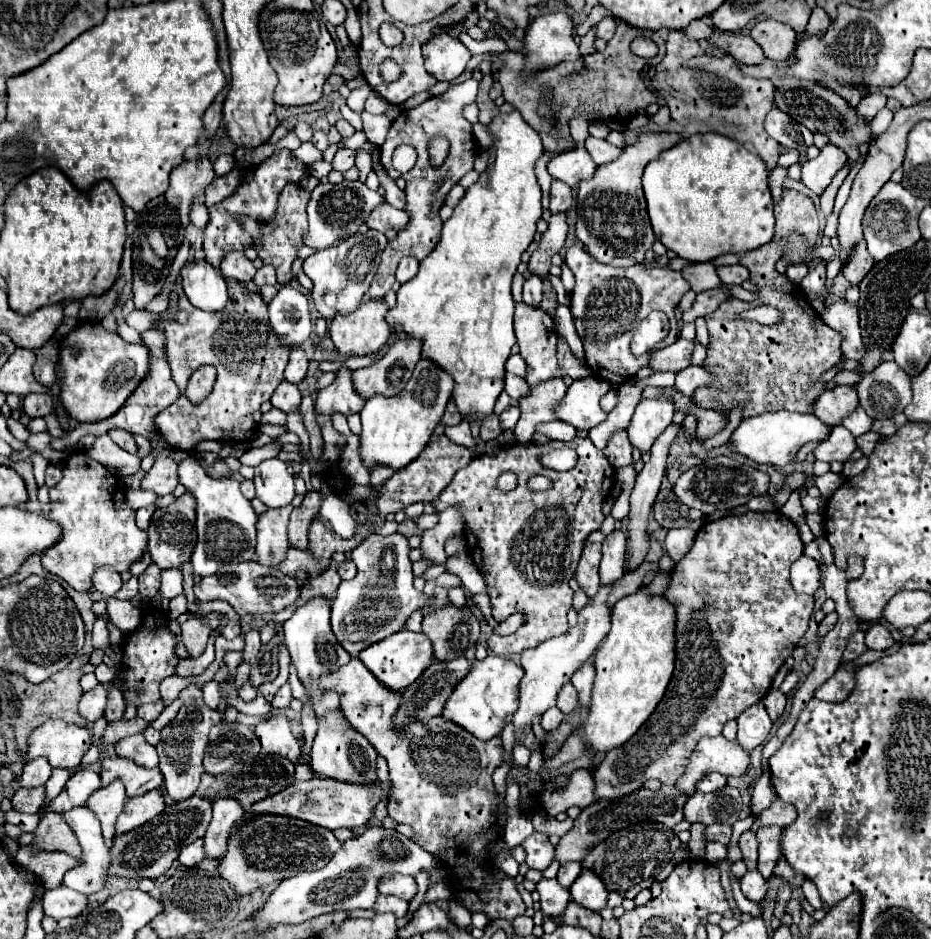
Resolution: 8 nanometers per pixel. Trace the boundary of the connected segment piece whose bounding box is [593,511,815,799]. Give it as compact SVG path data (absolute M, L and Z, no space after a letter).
M779 511L745 513L741 517L727 515L717 521L707 521L695 537L691 551L681 559L673 573L665 597L677 609L677 661L665 697L641 729L621 747L605 755L593 779L597 783L597 799L617 799L639 789L647 779L659 779L665 785L675 785L689 765L693 747L705 735L721 735L723 725L737 719L753 703L761 701L793 647L801 641L813 615L815 597L793 591L789 567L803 555L797 525Z

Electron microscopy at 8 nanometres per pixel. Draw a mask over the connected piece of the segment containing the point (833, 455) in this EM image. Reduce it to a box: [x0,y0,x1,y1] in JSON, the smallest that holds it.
[813,425,857,463]

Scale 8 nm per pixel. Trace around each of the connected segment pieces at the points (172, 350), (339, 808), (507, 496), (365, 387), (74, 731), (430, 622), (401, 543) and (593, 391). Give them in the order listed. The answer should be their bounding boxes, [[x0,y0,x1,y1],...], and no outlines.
[[155,283,291,451],[241,775,389,831],[431,437,615,655],[353,337,421,399],[25,719,91,769],[423,603,479,661],[331,533,429,657],[555,375,611,429]]

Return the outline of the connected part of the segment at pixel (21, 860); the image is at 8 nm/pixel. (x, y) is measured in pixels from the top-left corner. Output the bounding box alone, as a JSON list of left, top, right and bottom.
[17,845,81,889]

